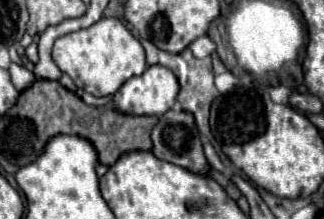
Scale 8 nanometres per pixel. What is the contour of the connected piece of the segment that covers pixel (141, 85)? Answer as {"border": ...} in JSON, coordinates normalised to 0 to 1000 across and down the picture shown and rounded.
{"border":[[[466,297],[441,342],[404,352],[349,434],[355,498],[392,525],[503,525],[552,425],[540,342],[503,297]]]}

